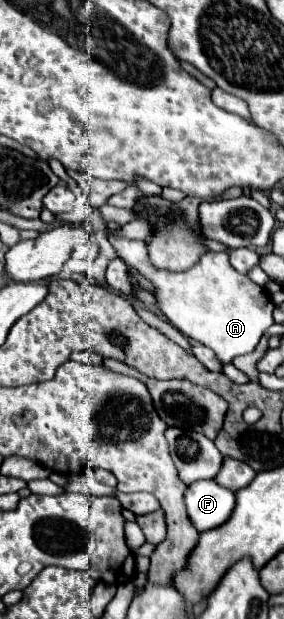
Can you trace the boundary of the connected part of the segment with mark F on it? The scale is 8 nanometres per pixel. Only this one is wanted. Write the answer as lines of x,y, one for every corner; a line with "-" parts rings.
197,480
187,486
187,516
199,532
221,526
235,506
235,494
215,480

